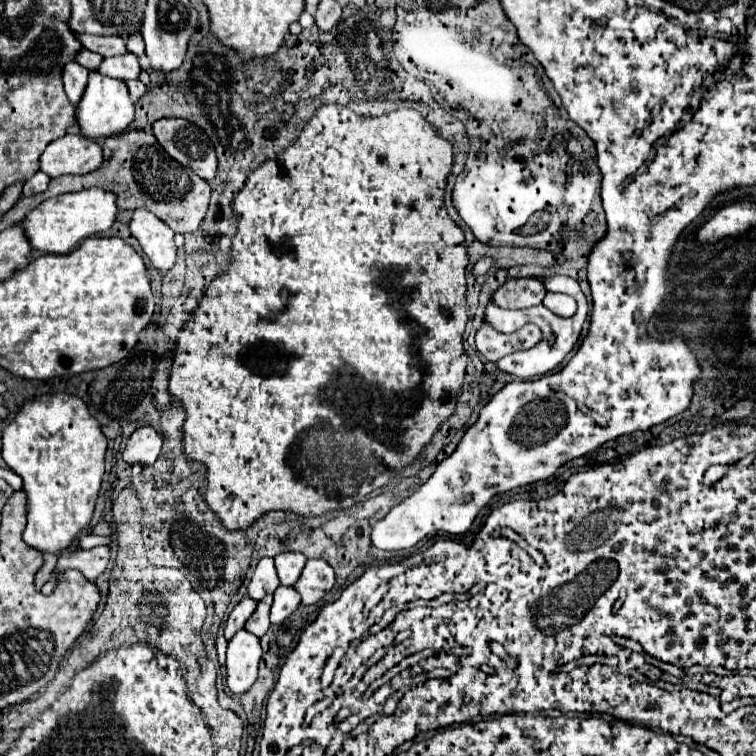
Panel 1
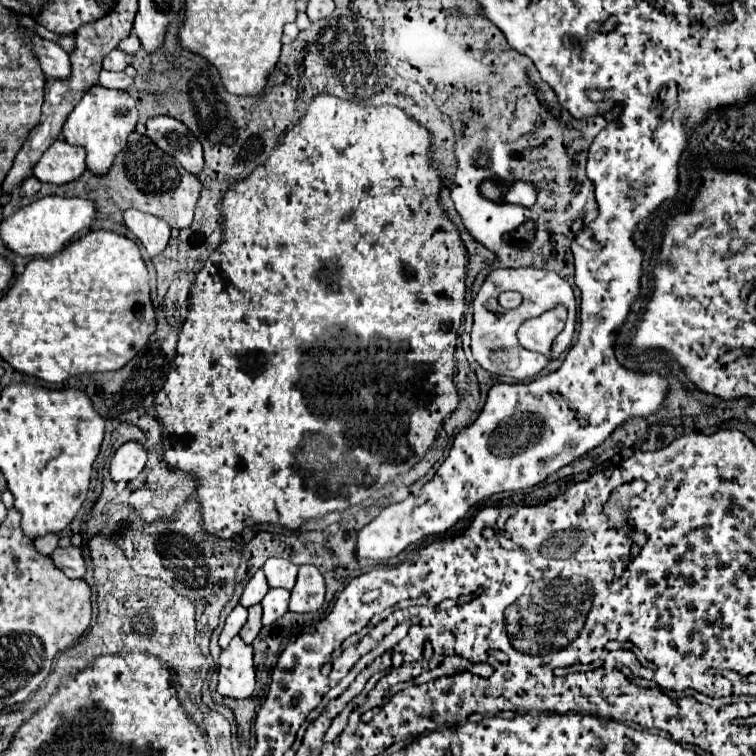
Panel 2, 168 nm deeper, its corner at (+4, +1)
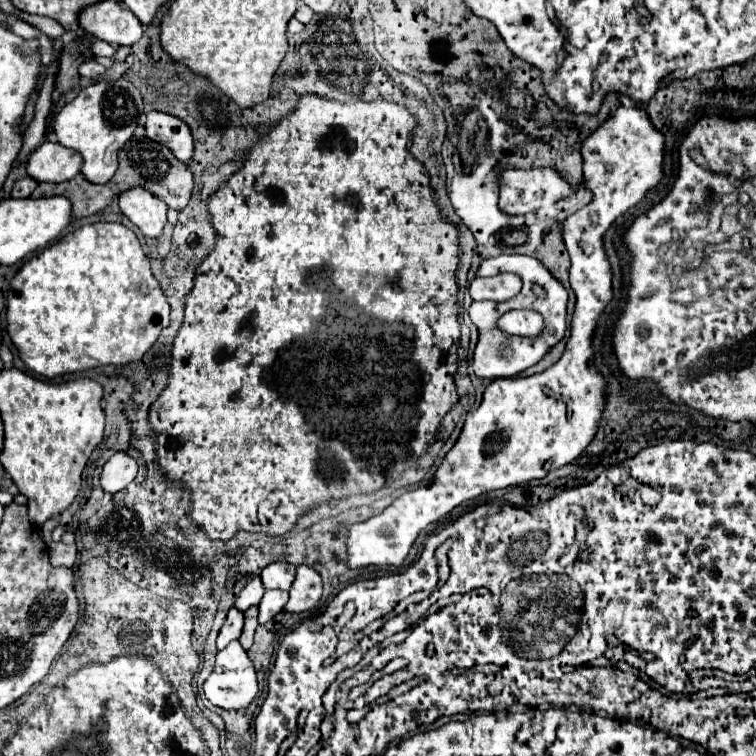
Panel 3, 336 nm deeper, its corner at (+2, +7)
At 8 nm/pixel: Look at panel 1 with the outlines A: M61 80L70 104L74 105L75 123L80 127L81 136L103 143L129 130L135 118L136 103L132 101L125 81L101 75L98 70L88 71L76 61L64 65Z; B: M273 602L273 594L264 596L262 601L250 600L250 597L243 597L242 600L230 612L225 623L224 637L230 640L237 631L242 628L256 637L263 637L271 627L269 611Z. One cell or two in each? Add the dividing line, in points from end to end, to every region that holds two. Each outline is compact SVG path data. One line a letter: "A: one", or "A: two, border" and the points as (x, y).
A: two, border (91, 72), (87, 77), (83, 93), (76, 107)
B: two, border (258, 602), (251, 615), (245, 621), (244, 627)

